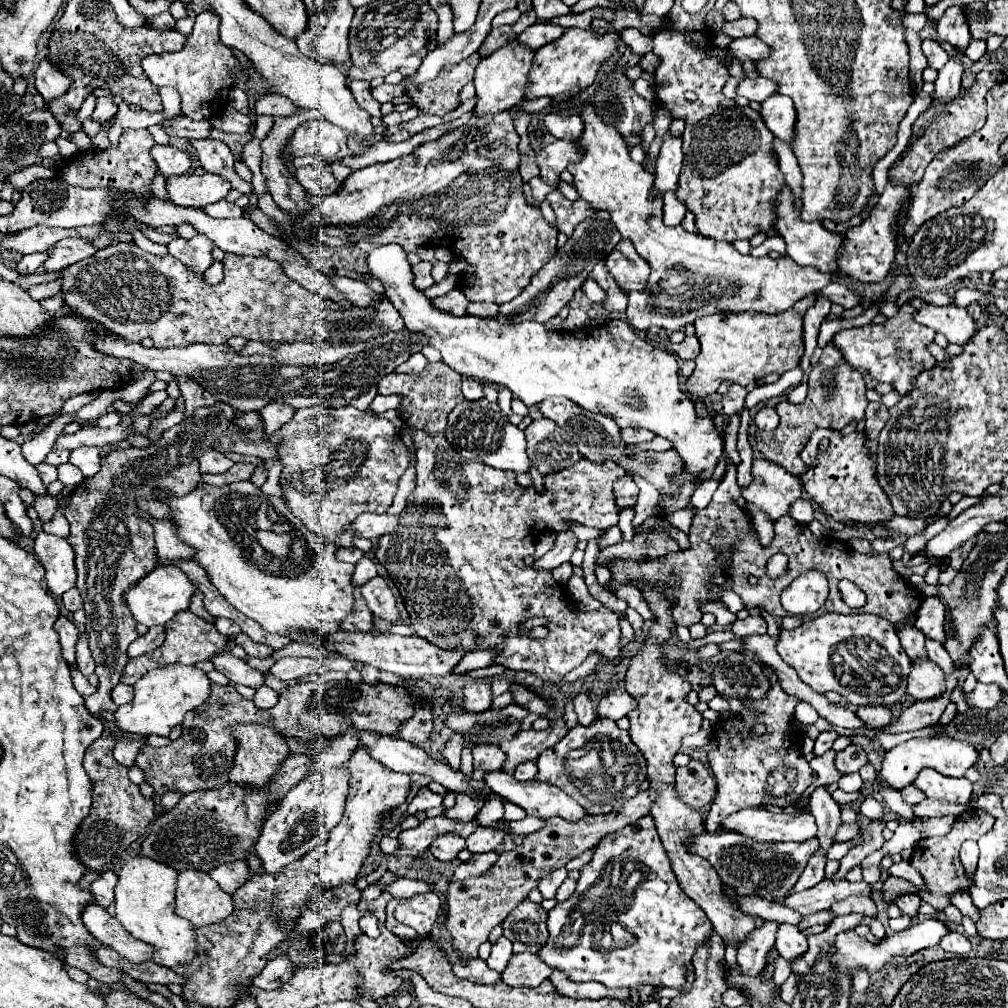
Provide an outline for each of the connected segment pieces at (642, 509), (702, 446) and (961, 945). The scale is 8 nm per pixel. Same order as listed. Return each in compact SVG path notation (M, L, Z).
M631 474L631 478L633 478L633 482L639 486L639 502L637 502L637 506L635 506L635 518L633 518L633 528L637 530L651 514L653 514L653 510L655 510L655 506L657 506L657 498L659 498L659 492L657 492L657 488L653 488L647 480L643 480L643 478L639 478L639 474Z
M387 244L375 246L367 256L369 270L375 278L379 278L385 286L385 296L401 314L405 328L413 334L423 334L429 338L429 344L441 352L441 360L451 366L461 376L475 378L483 384L499 384L509 388L515 396L519 396L525 406L533 406L543 402L549 396L563 396L581 406L583 410L591 410L615 420L619 428L635 426L647 428L667 440L671 440L673 448L683 458L689 472L701 476L703 480L711 478L717 462L725 456L725 444L719 430L711 422L711 416L699 418L693 400L689 400L679 390L679 362L673 354L657 348L653 342L641 340L635 336L633 328L623 320L611 320L605 326L589 326L581 332L549 332L539 322L521 322L521 324L499 324L497 320L479 318L479 316L451 316L447 312L435 310L431 300L425 298L423 292L415 290L413 286L413 272L407 262L407 254L401 246Z
M949 932L947 936L943 936L943 940L939 942L939 946L947 952L955 952L955 954L967 954L971 950L969 940L961 934L961 932Z

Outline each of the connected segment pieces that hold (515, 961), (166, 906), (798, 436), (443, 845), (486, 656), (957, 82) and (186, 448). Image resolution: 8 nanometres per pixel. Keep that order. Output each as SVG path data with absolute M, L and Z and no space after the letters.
M513 954L507 970L501 974L509 986L539 986L545 978L551 976L551 966L547 966L539 956L533 954Z
M133 856L125 860L119 870L119 880L115 886L115 916L125 926L125 930L151 946L157 948L153 962L173 968L175 964L185 964L195 958L195 928L185 918L175 914L175 888L177 872L167 864L155 862L147 856Z
M827 344L823 348L819 364L809 374L809 394L807 394L807 398L801 404L791 404L787 400L779 402L777 404L777 412L779 412L779 418L781 418L779 426L771 432L757 430L755 432L755 448L769 462L775 462L777 466L783 466L789 474L793 474L793 476L803 474L807 468L799 460L799 452L807 444L809 434L815 428L839 430L839 428L845 428L851 420L861 420L865 416L865 408L867 408L865 390L867 388L865 388L861 372L857 368L849 366L847 362L843 362L843 354L839 354L839 350L835 350L835 346Z
M445 834L437 838L435 845L431 845L433 856L441 862L451 862L457 858L457 854L465 848L465 840L455 834Z
M475 650L475 652L469 652L467 656L461 658L459 666L455 666L455 672L467 672L467 670L477 670L477 668L485 668L493 662L495 658L495 650Z
M949 58L949 62L939 70L939 78L935 82L935 92L933 92L933 104L939 104L945 100L945 104L949 100L953 100L959 92L961 92L961 74L963 74L963 66L959 62L959 58Z
M217 402L211 408L199 408L195 410L193 418L185 418L181 424L169 428L167 432L163 432L163 436L149 448L121 448L115 450L113 454L109 454L107 458L101 460L101 470L91 476L85 478L73 492L73 496L69 498L69 504L65 508L65 518L71 524L71 536L69 536L69 544L75 550L75 566L77 566L77 588L85 600L85 612L87 612L87 624L85 630L89 634L89 648L93 652L93 658L97 662L95 674L99 678L99 690L85 698L85 706L87 710L97 716L103 710L115 710L113 700L111 700L111 690L113 686L119 682L121 672L125 668L125 664L129 662L127 658L127 648L129 644L139 638L135 626L137 622L131 618L131 612L127 612L127 604L123 600L123 592L131 586L131 582L137 582L139 578L143 578L145 574L149 574L149 570L153 570L157 566L157 554L155 554L155 540L153 540L153 528L149 522L141 520L135 516L137 504L135 498L153 498L153 490L155 488L163 488L175 496L187 494L191 488L195 488L201 482L201 472L199 472L199 454L203 454L205 450L213 448L217 438L225 432L229 420L233 418L235 410L227 404Z

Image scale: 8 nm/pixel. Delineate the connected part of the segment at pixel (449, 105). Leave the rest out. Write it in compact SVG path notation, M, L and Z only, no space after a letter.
M471 54L459 64L443 66L435 80L423 84L409 82L407 96L411 98L413 106L417 106L423 114L445 116L459 106L459 92L467 82L473 80L473 72L479 60L479 54Z

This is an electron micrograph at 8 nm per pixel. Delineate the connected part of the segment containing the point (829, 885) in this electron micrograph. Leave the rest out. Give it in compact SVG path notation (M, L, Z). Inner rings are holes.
M823 880L821 884L801 892L801 894L793 894L791 898L785 898L783 904L787 904L789 908L797 910L799 914L813 914L813 912L821 912L821 910L829 910L829 906L835 900L847 898L847 896L871 896L873 890L867 882L847 882L847 880Z

